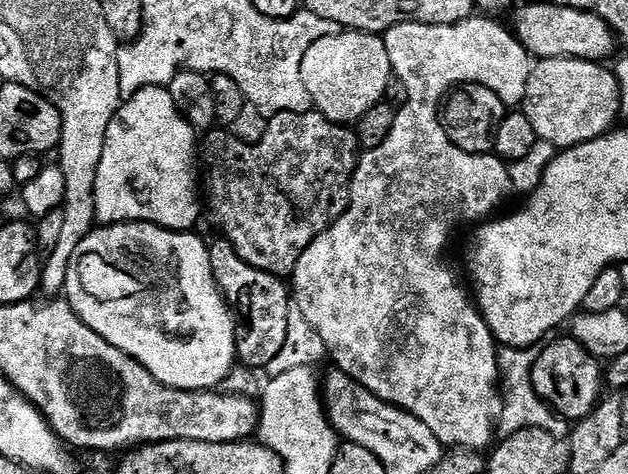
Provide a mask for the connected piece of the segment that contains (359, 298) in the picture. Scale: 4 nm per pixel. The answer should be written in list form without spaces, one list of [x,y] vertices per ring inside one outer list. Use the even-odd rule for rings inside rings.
[[[471,16],[454,26],[452,24],[429,26],[419,22],[405,22],[386,31],[384,37],[388,48],[390,68],[392,74],[399,77],[408,88],[408,102],[396,110],[392,132],[388,132],[388,140],[384,140],[384,144],[380,144],[374,150],[365,151],[359,157],[358,167],[354,169],[354,178],[350,181],[350,207],[346,210],[344,220],[334,222],[324,233],[316,236],[316,240],[312,240],[312,244],[304,252],[304,256],[300,256],[292,275],[292,281],[294,281],[294,286],[292,282],[293,305],[298,306],[300,312],[304,312],[304,320],[308,320],[308,324],[312,324],[312,328],[316,328],[320,340],[324,340],[326,345],[329,361],[334,361],[333,365],[337,369],[343,370],[352,380],[356,380],[361,386],[368,388],[368,392],[372,392],[380,400],[393,406],[399,406],[401,410],[407,410],[409,414],[416,416],[416,420],[424,420],[424,424],[428,424],[428,428],[432,428],[436,440],[440,440],[443,447],[479,452],[485,451],[495,441],[496,427],[502,412],[502,399],[500,389],[498,390],[498,380],[500,380],[498,351],[500,346],[494,333],[482,319],[482,311],[478,309],[471,291],[467,287],[466,291],[458,283],[458,274],[452,267],[442,266],[442,253],[445,252],[450,237],[461,226],[466,226],[469,222],[481,224],[495,212],[503,209],[503,207],[501,208],[502,201],[512,194],[510,168],[507,163],[501,160],[496,161],[493,153],[472,154],[457,148],[452,140],[448,139],[447,132],[444,131],[440,119],[440,107],[446,93],[454,89],[459,82],[475,82],[496,92],[496,96],[500,96],[500,100],[508,108],[517,107],[522,103],[528,88],[532,55],[507,27],[506,31],[498,22],[501,21],[490,16]],[[438,186],[442,186],[442,198],[434,198],[438,194]]]

